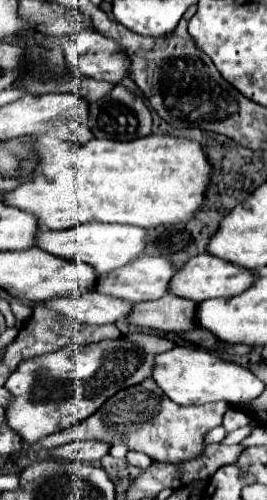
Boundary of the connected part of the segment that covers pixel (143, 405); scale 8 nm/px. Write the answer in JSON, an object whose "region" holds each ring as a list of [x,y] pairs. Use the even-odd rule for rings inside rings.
{"region":[[[149,378],[119,390],[119,394],[111,396],[95,414],[91,414],[91,418],[85,418],[83,422],[77,422],[75,426],[57,434],[45,436],[39,444],[51,450],[75,440],[99,440],[109,444],[123,442],[129,450],[143,452],[155,462],[179,464],[203,454],[207,432],[221,426],[227,408],[227,402],[211,402],[203,406],[175,404],[171,398],[167,398],[167,394],[163,394],[163,390],[159,390],[159,386],[155,386],[155,380]]]}

